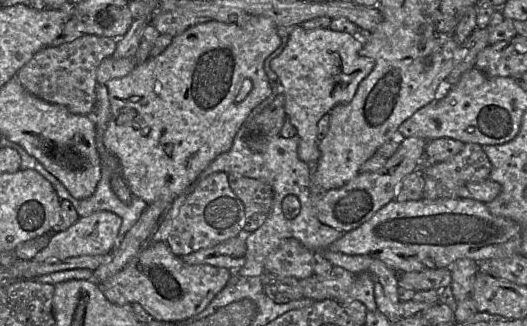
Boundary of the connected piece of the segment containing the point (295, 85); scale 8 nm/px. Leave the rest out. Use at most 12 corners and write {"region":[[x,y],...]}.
{"region":[[288,30],[270,62],[298,157],[319,157],[317,124],[350,102],[375,61],[361,37]]}

